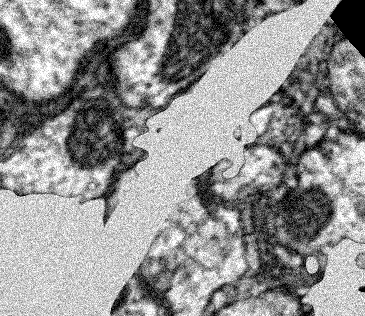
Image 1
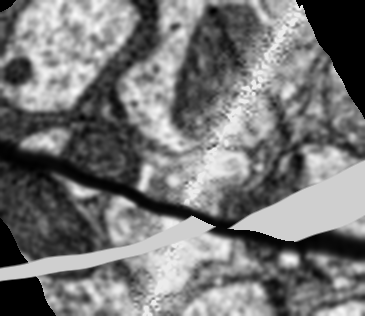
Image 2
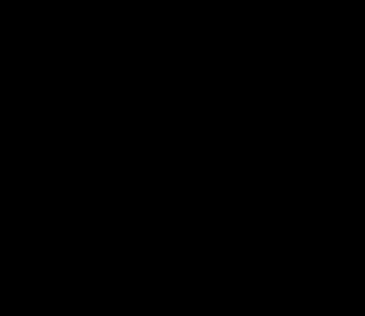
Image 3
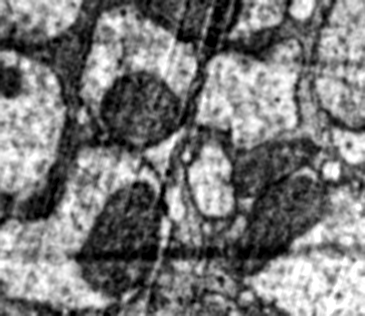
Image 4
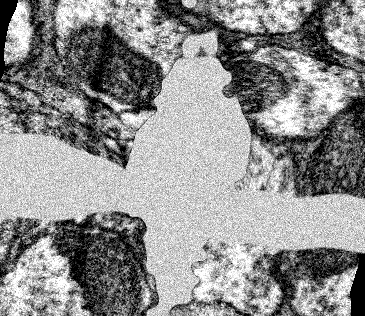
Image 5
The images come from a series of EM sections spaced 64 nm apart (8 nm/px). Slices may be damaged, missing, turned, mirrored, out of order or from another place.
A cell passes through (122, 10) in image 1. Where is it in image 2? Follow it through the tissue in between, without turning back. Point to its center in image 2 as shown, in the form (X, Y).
(59, 46)

